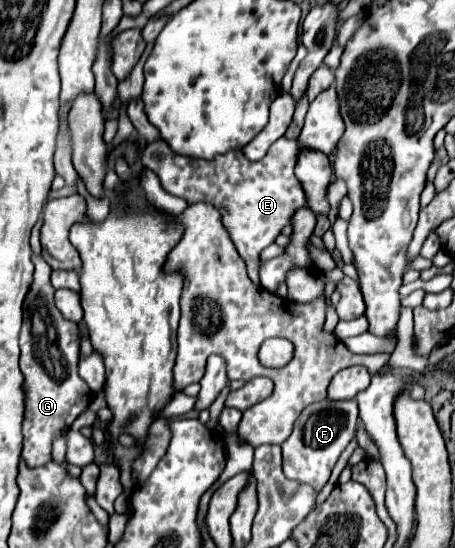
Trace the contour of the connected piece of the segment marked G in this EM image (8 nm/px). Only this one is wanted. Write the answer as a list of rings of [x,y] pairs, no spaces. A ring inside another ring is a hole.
[[[32,256],[34,282],[24,300],[24,324],[20,332],[20,370],[26,376],[26,414],[24,414],[24,450],[22,458],[28,468],[44,466],[52,460],[52,444],[66,434],[74,420],[88,410],[90,388],[78,376],[80,332],[78,324],[66,320],[54,304],[54,288],[50,284],[52,268],[42,256]]]

